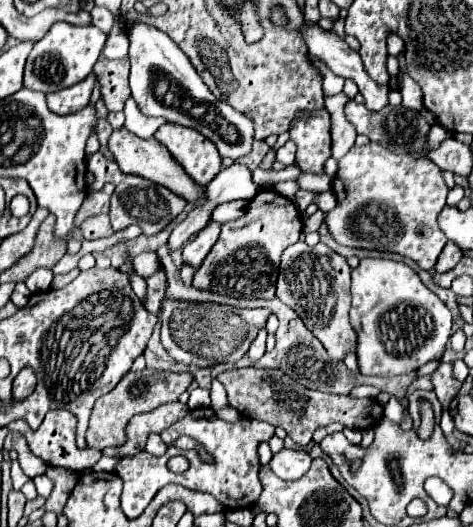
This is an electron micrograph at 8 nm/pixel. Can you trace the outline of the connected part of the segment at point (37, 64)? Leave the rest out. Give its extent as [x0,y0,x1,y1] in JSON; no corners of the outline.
[25,23,107,93]

